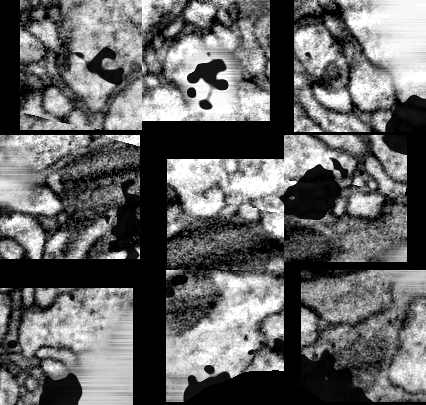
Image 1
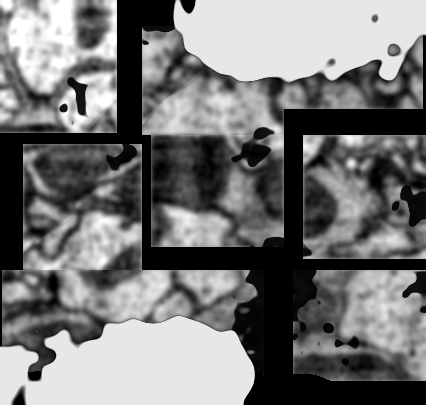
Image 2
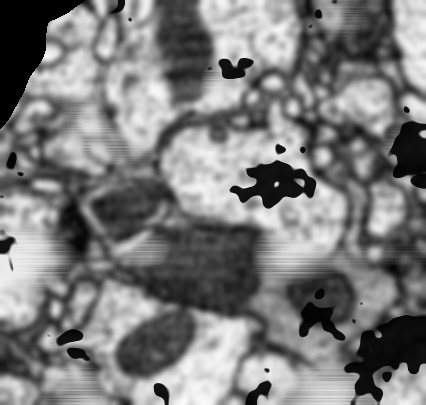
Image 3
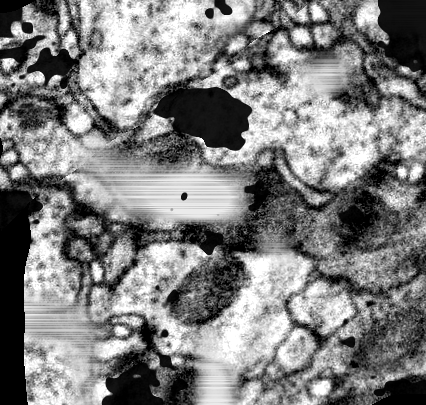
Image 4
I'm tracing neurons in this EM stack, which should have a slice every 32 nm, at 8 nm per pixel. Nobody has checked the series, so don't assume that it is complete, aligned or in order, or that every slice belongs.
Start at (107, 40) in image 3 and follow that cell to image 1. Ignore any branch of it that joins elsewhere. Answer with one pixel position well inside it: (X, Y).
(47, 32)

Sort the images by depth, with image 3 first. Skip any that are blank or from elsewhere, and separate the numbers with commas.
3, 2, 4, 1

